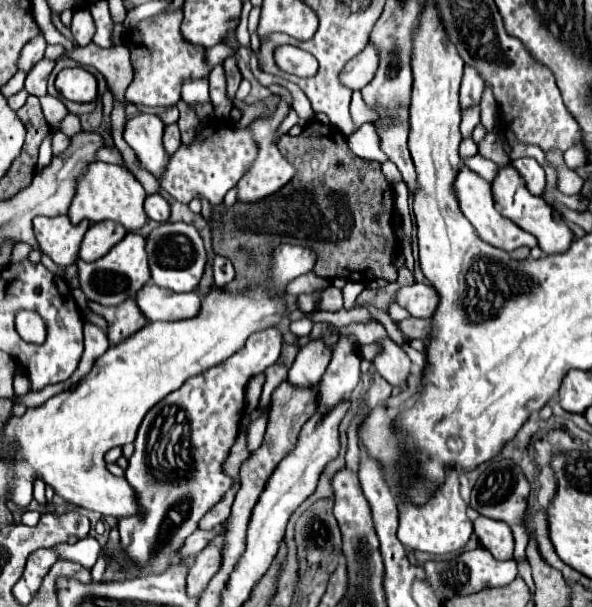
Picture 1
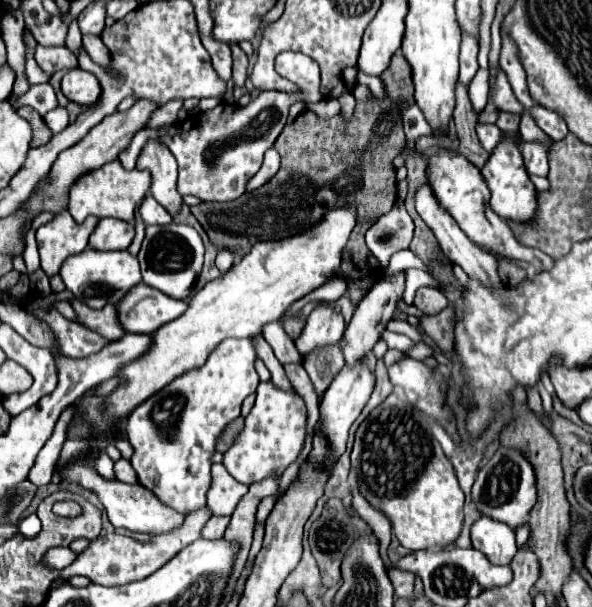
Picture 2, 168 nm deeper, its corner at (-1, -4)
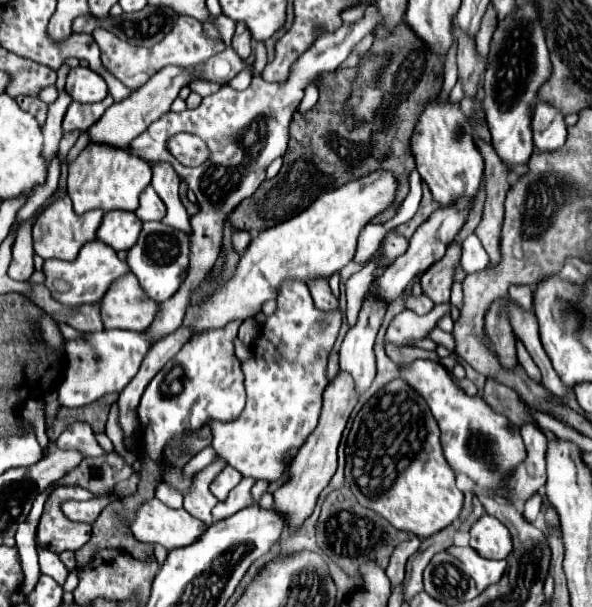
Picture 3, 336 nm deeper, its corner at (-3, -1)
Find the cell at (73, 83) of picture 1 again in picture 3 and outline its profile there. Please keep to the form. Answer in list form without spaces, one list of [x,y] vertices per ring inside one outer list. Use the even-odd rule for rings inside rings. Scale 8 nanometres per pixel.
[[[89,67],[71,69],[65,91],[79,103],[97,103],[107,97],[107,83]]]

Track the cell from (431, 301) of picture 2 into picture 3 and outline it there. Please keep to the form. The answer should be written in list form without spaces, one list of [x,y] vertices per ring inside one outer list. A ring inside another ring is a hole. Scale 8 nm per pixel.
[[[451,243],[447,247],[445,257],[441,261],[437,261],[433,267],[429,267],[421,275],[423,293],[433,303],[449,301],[451,285],[453,285],[453,275],[455,275],[455,267],[459,265],[459,261],[461,261],[461,243]]]

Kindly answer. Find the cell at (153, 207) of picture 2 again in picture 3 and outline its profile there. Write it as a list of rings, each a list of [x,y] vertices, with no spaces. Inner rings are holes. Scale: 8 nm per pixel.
[[[149,185],[141,197],[139,197],[139,207],[135,211],[135,215],[141,221],[161,221],[165,217],[165,205],[163,201],[157,197],[155,189]]]

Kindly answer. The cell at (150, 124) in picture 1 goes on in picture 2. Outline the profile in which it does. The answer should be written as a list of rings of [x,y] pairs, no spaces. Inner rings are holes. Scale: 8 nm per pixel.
[[[147,140],[139,158],[139,170],[151,172],[151,196],[175,216],[181,208],[181,196],[177,192],[177,160],[171,156],[171,150],[159,140]]]

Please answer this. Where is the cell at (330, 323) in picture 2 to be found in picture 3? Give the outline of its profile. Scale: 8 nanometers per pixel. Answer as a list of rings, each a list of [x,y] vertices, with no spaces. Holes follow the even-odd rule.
[[[317,277],[317,279],[309,279],[307,281],[309,285],[309,291],[311,291],[311,297],[313,297],[313,301],[315,301],[315,305],[319,307],[319,309],[325,309],[325,311],[333,311],[333,309],[337,309],[337,297],[331,293],[331,287],[329,287],[329,283],[327,283],[327,279],[325,277]]]

